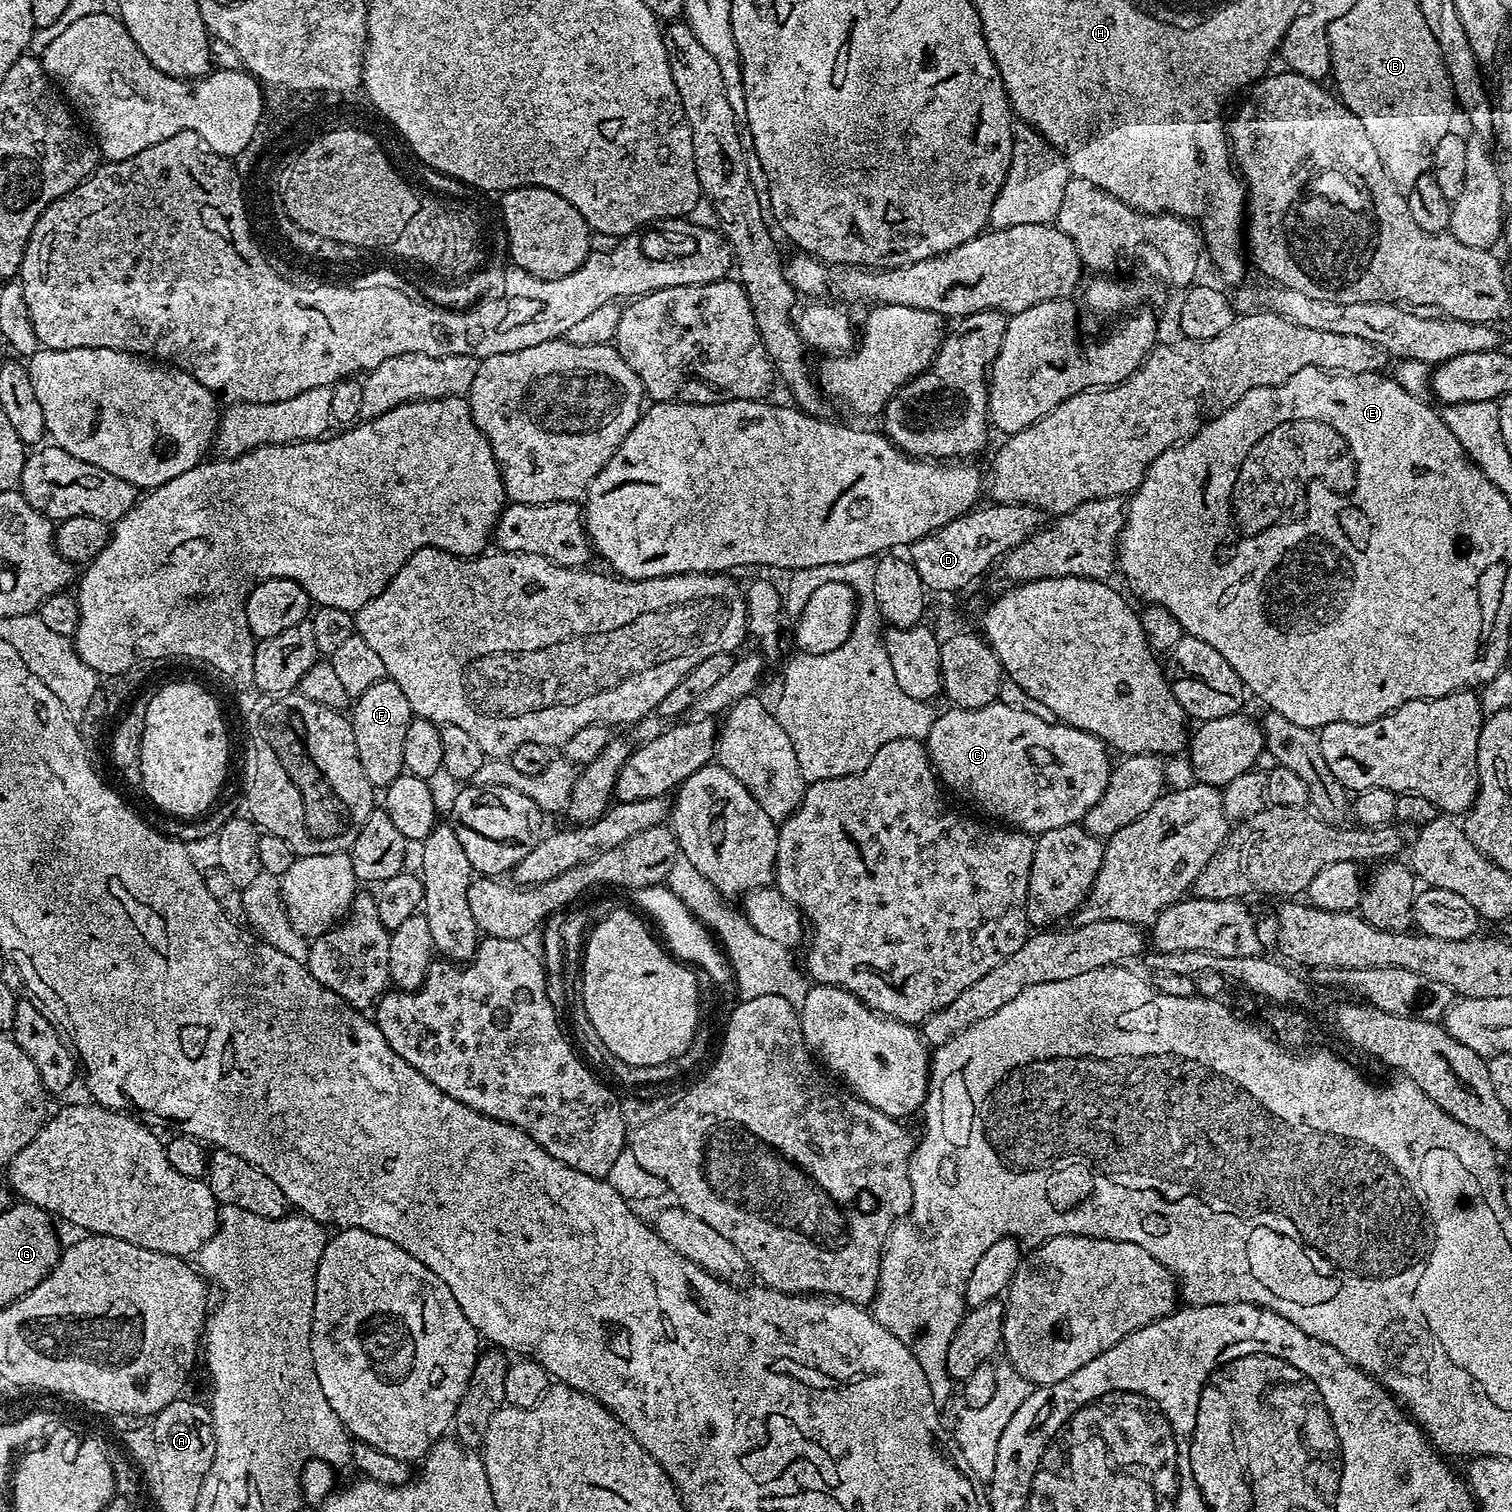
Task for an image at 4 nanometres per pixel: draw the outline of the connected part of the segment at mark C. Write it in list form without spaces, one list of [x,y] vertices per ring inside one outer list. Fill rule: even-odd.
[[[1001,702],[981,708],[952,706],[947,710],[949,712],[941,711],[937,715],[926,737],[932,767],[949,793],[957,792],[962,799],[977,804],[982,811],[993,816],[993,821],[1029,834],[1058,830],[1058,826],[1083,821],[1090,806],[1102,798],[1114,764],[1108,761],[1108,745],[1094,734],[1071,728],[1069,724],[1042,722],[1038,714]]]

